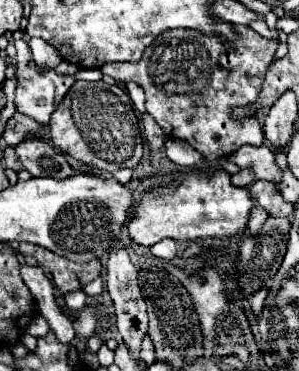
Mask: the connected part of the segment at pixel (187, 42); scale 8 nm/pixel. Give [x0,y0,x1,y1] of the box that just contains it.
[100,29,278,161]

